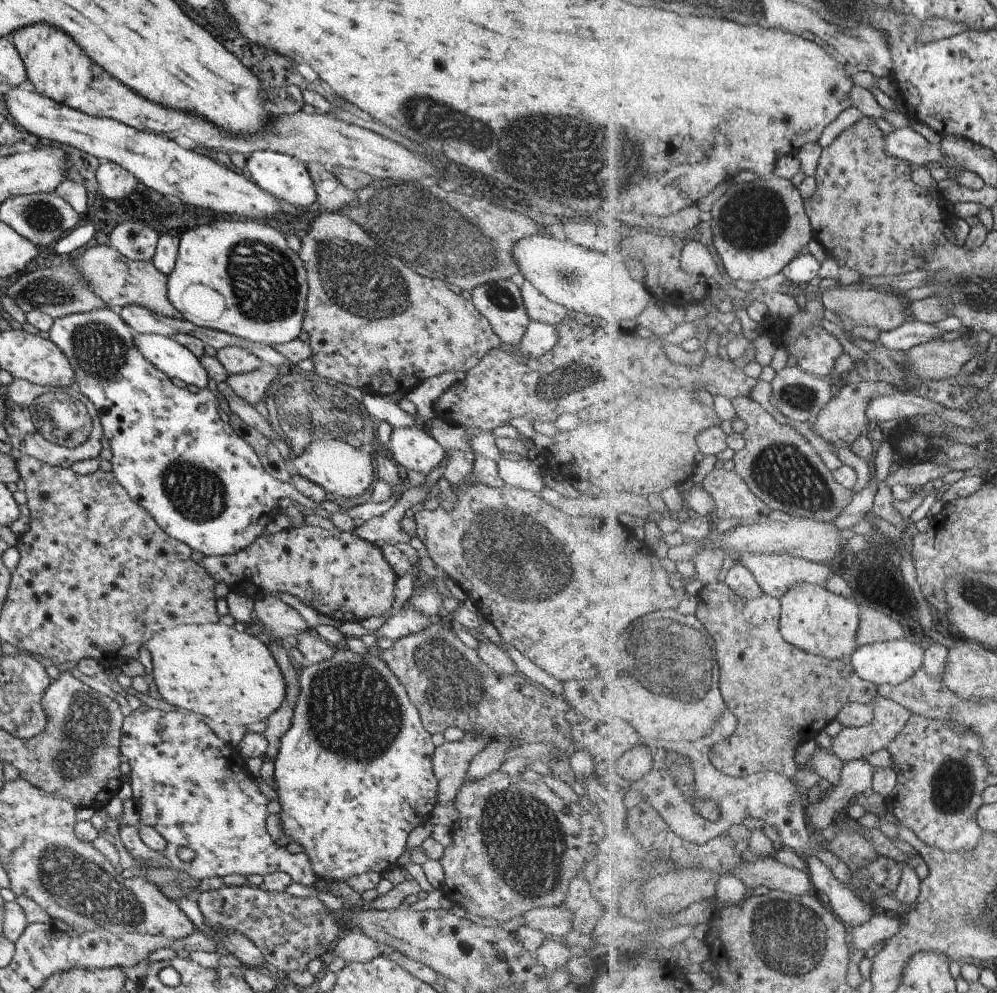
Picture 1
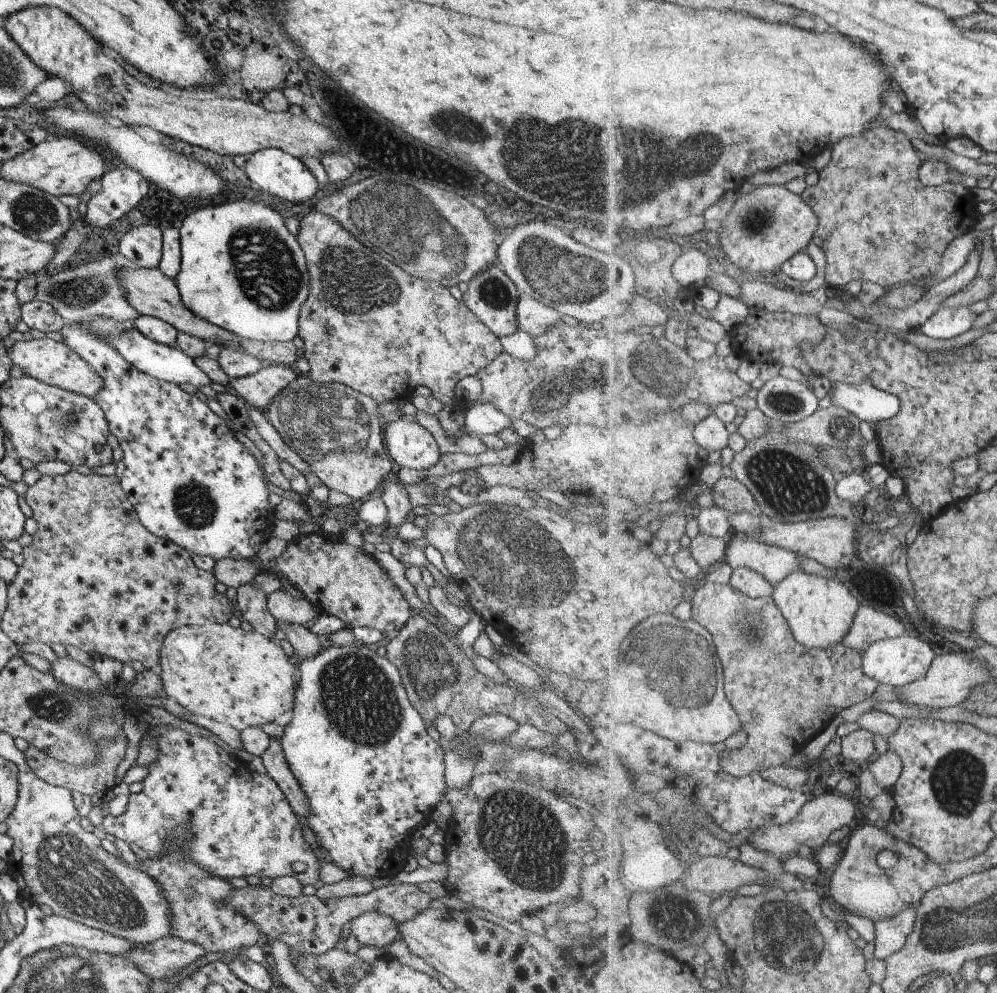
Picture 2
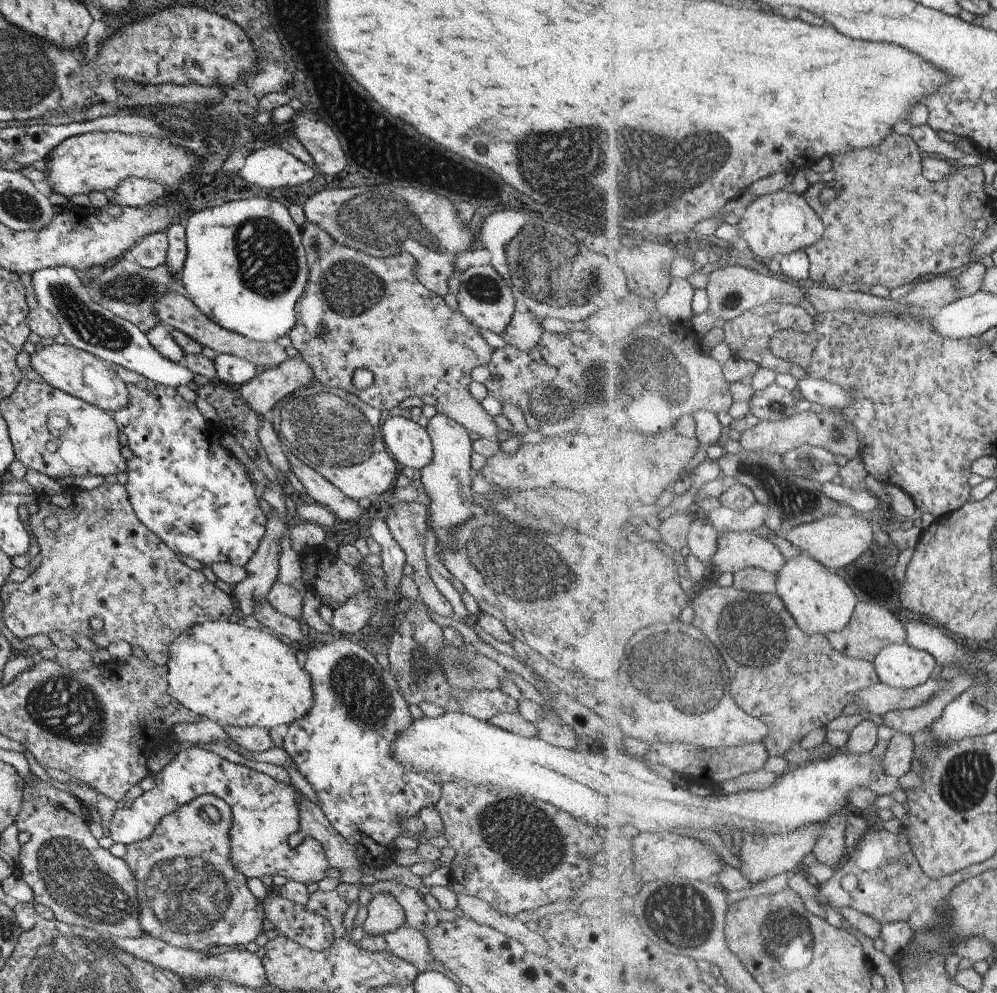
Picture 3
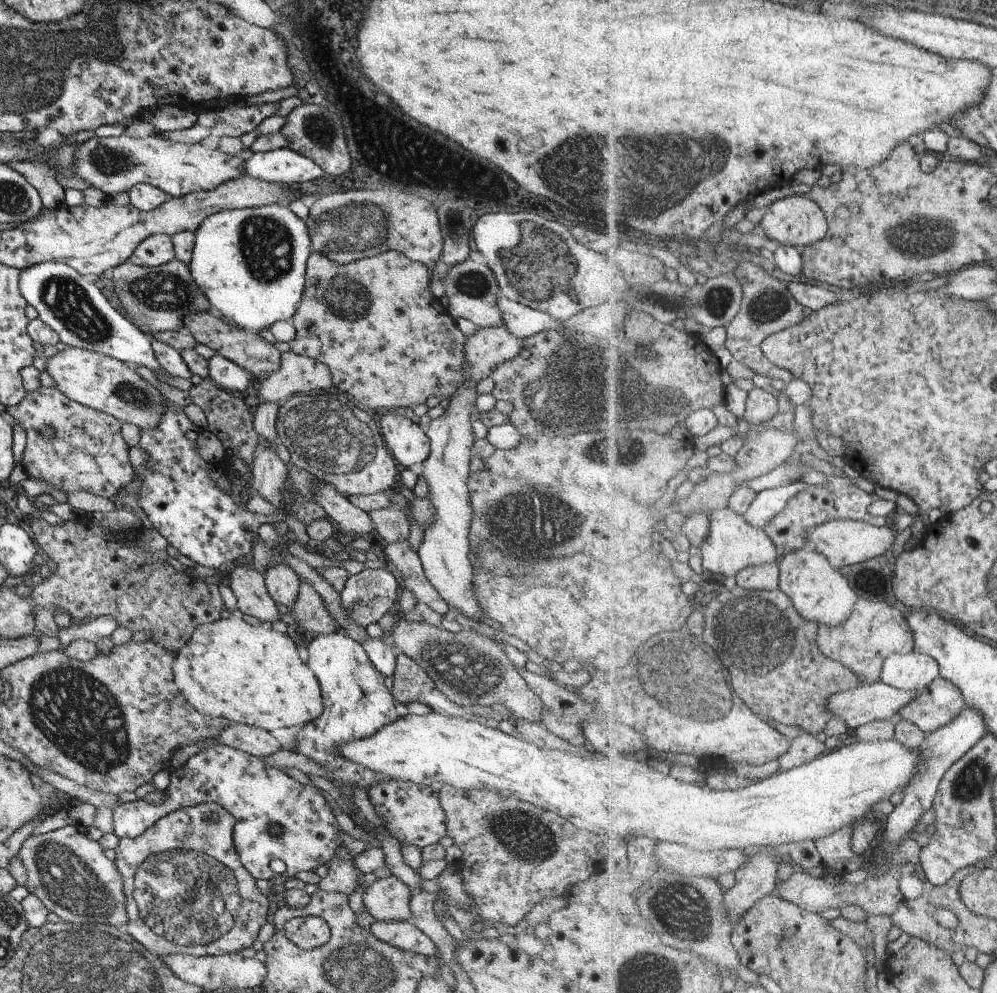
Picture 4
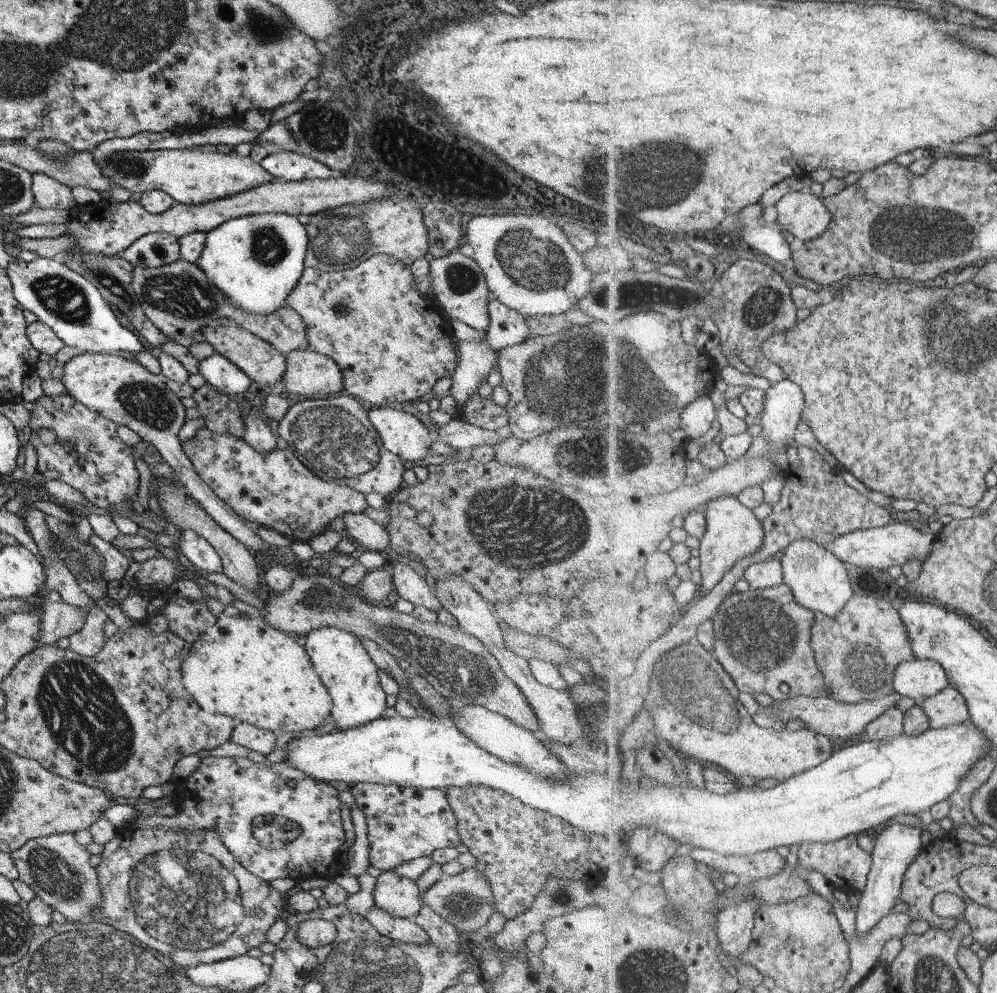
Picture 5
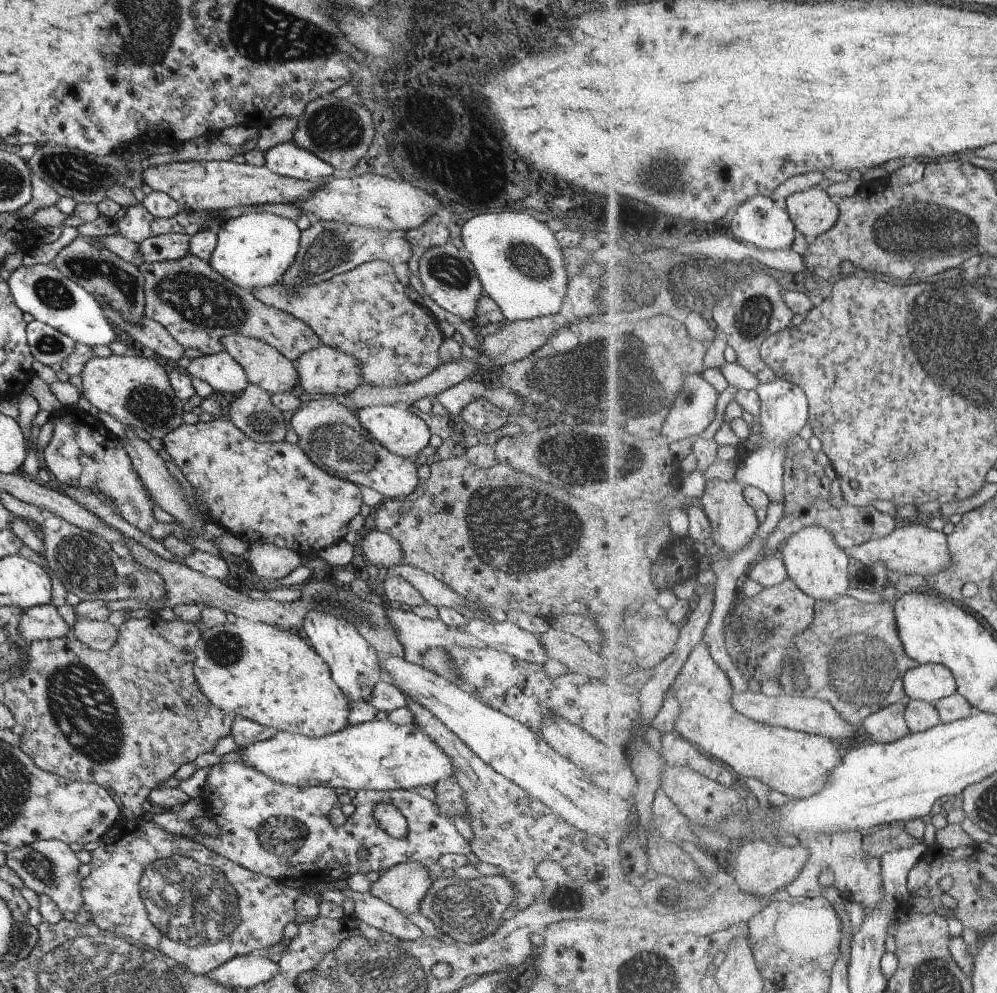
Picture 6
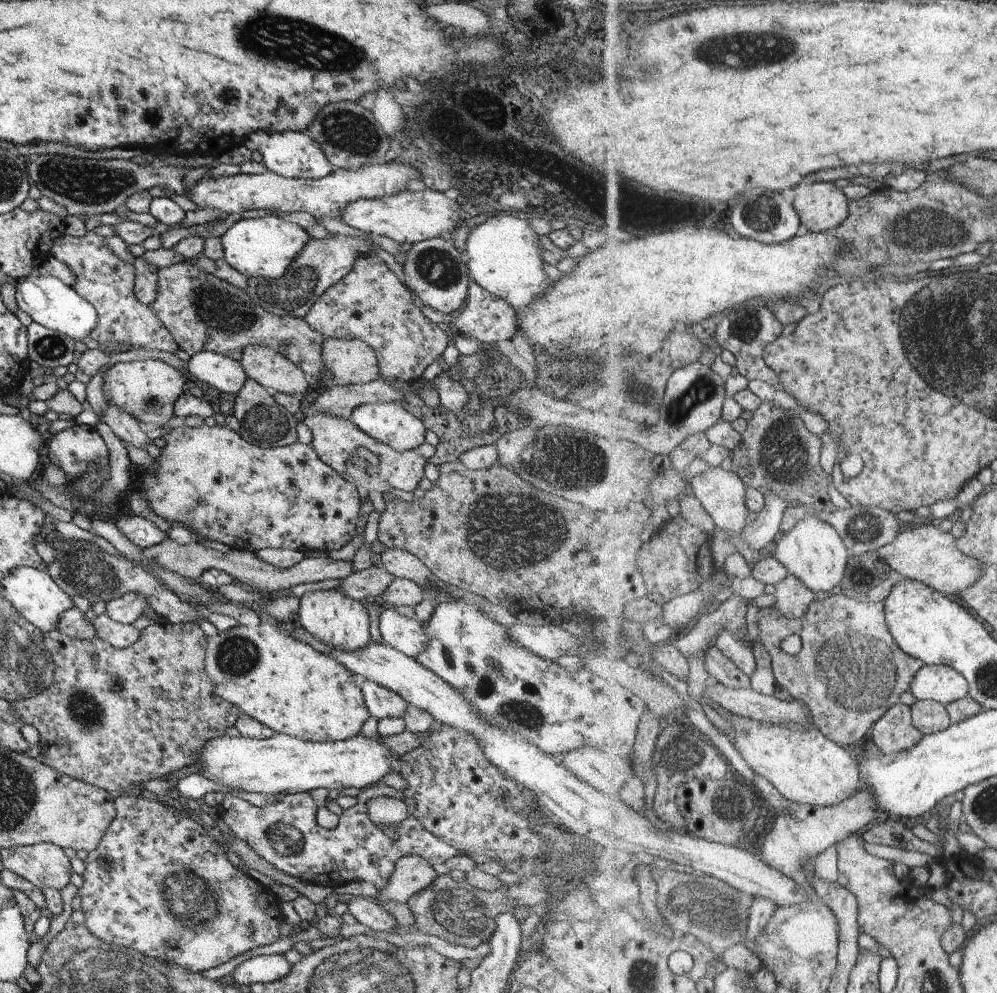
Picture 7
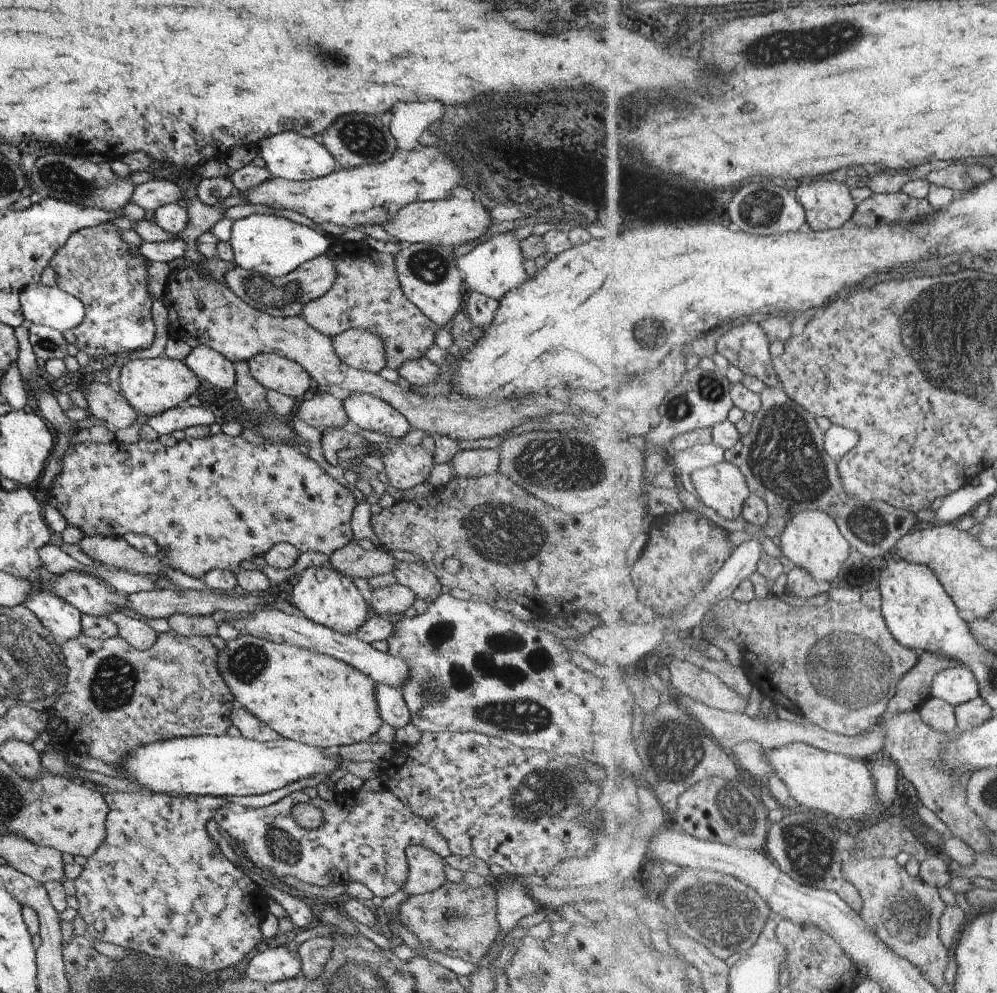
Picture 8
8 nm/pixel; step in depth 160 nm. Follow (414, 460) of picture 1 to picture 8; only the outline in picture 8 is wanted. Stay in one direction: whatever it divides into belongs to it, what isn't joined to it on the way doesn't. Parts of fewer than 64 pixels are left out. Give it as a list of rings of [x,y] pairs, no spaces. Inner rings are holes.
[[[352,393],[342,400],[342,409],[353,428],[399,438],[411,428],[405,417],[390,404],[367,393]]]

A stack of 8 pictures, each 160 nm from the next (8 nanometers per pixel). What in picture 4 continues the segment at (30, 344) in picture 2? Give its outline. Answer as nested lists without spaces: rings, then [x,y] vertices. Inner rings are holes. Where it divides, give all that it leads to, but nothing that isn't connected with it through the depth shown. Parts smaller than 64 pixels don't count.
[[[72,347],[43,359],[44,371],[51,376],[56,390],[71,401],[109,414],[121,424],[133,424],[139,430],[149,430],[155,428],[155,424],[158,424],[160,416],[165,412],[165,397],[151,384],[141,380],[124,362]]]

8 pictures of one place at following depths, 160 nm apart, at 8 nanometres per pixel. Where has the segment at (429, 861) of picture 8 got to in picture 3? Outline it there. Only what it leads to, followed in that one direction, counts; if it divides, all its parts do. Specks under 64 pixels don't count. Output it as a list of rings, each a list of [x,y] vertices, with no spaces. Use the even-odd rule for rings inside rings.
[[[375,893],[366,904],[366,911],[362,923],[364,934],[382,935],[405,923],[403,909],[391,893]]]

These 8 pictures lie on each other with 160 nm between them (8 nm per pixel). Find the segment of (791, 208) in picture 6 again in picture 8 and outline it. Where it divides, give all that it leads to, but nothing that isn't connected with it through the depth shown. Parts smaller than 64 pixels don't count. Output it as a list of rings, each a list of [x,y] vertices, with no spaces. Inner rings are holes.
[[[818,178],[797,188],[799,202],[806,208],[808,224],[816,231],[838,229],[852,222],[858,207],[849,186]]]

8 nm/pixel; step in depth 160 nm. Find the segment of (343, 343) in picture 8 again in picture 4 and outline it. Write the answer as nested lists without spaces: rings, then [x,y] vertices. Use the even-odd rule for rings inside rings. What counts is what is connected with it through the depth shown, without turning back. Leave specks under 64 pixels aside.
[[[289,350],[280,353],[279,368],[255,380],[253,392],[265,401],[283,403],[290,396],[332,389],[330,372],[325,364]]]

